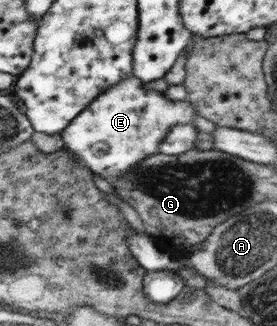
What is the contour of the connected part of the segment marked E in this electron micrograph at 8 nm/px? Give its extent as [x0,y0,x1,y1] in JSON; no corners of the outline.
[60,75,199,181]

